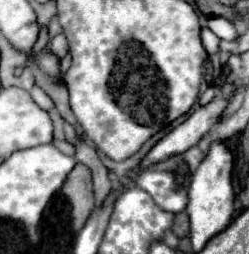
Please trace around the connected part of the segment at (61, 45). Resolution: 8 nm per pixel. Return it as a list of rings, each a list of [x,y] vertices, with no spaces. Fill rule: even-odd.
[[[64,34],[54,36],[54,38],[52,38],[52,42],[50,42],[50,46],[52,46],[54,54],[56,54],[56,56],[60,56],[60,58],[64,58],[64,54],[68,52],[68,42],[66,42],[66,36],[64,36]]]

